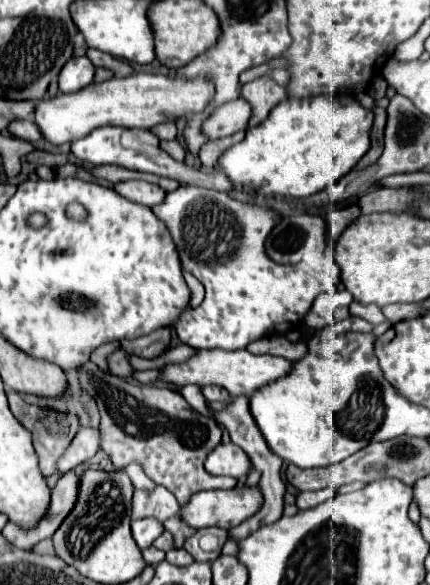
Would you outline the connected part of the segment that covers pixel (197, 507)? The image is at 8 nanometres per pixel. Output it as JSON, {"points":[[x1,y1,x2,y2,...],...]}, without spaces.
{"points":[[236,486,232,490,206,490,206,492,196,492,190,502,180,508,180,518,190,524,192,528,206,528,206,526,218,526,224,530,230,530,238,526,242,520,248,520,250,516,256,514,258,508,262,508,262,492,258,486]]}

